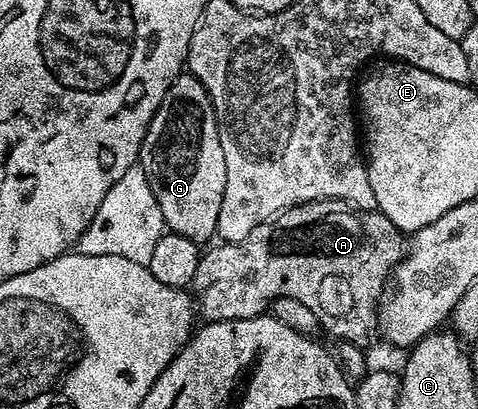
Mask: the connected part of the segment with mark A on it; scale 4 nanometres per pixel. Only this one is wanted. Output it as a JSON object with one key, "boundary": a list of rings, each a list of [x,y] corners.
{"boundary":[[[317,200],[294,206],[267,222],[257,224],[257,228],[253,228],[243,242],[218,245],[207,248],[212,250],[202,251],[197,272],[189,287],[200,319],[224,322],[258,318],[276,298],[292,298],[301,300],[301,304],[313,312],[316,323],[322,329],[324,326],[338,340],[359,344],[362,338],[376,333],[381,299],[405,253],[405,234],[378,209],[357,210],[348,202]]]}

